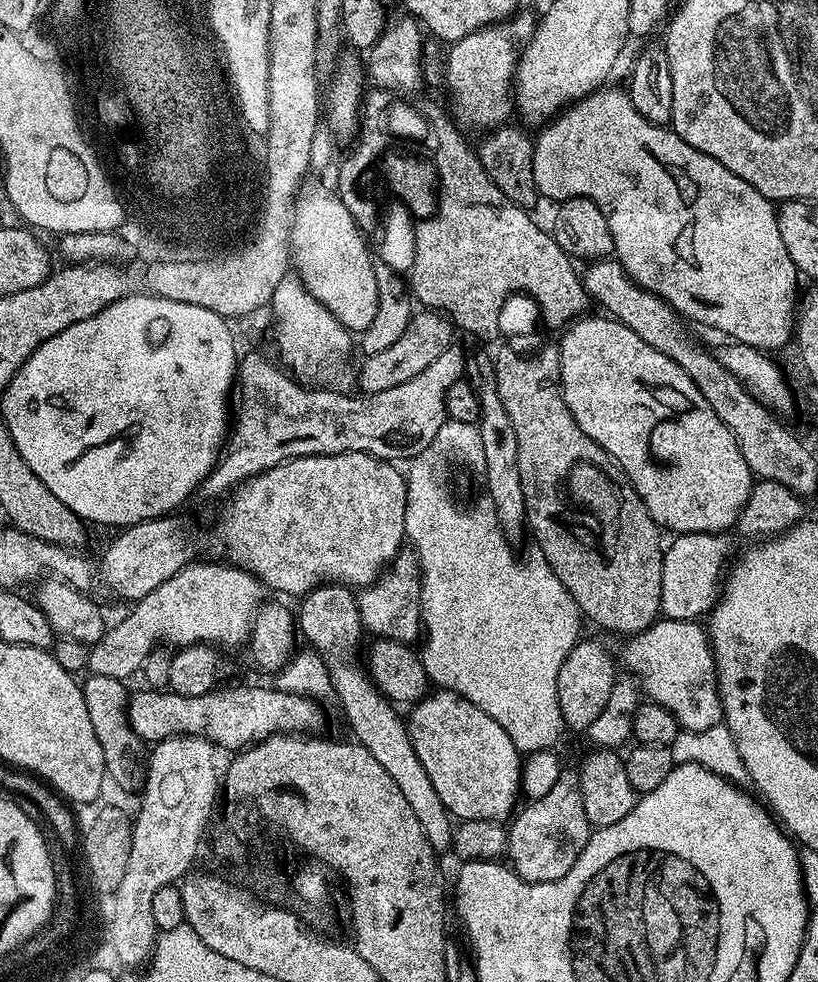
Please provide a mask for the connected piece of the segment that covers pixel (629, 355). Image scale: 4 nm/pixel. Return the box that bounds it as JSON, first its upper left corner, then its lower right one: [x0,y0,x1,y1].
[558,314,754,535]

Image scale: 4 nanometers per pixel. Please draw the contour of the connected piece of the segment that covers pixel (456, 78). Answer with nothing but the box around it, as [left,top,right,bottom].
[442,10,537,130]

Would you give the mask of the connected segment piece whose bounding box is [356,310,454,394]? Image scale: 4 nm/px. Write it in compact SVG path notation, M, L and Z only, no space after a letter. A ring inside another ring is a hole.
M420 310L409 319L409 325L389 349L363 357L364 365L360 368L356 380L360 383L359 391L367 394L390 390L390 386L402 386L402 382L410 382L438 358L453 343L454 325L449 317L436 310Z

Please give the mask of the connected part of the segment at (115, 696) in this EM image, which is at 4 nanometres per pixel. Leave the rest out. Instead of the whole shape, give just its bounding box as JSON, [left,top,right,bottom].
[82,674,146,789]

